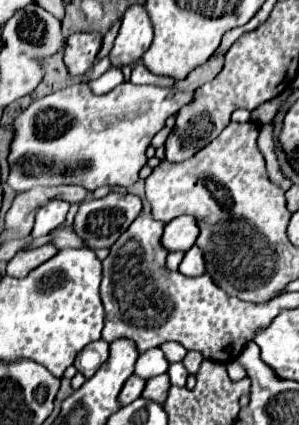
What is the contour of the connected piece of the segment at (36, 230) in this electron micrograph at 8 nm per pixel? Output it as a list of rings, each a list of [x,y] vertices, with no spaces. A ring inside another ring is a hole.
[[[53,199],[47,205],[43,205],[37,211],[31,237],[41,237],[41,235],[47,235],[49,231],[53,231],[55,227],[61,227],[65,223],[67,211],[69,211],[69,203],[61,201],[61,199]]]

